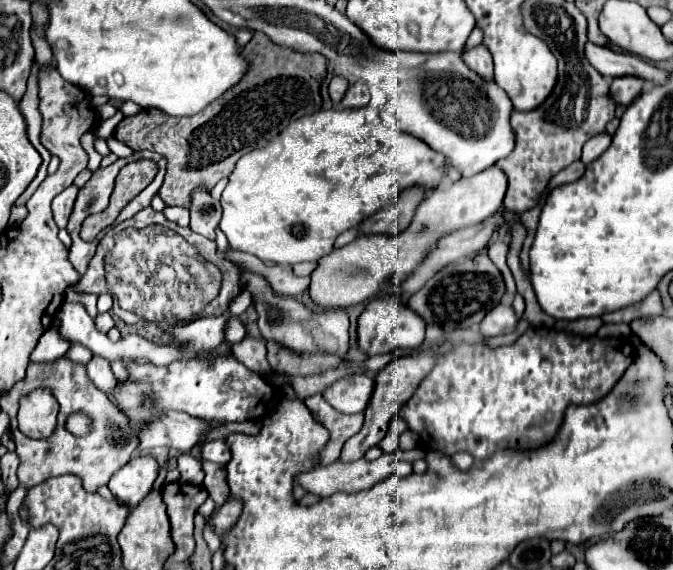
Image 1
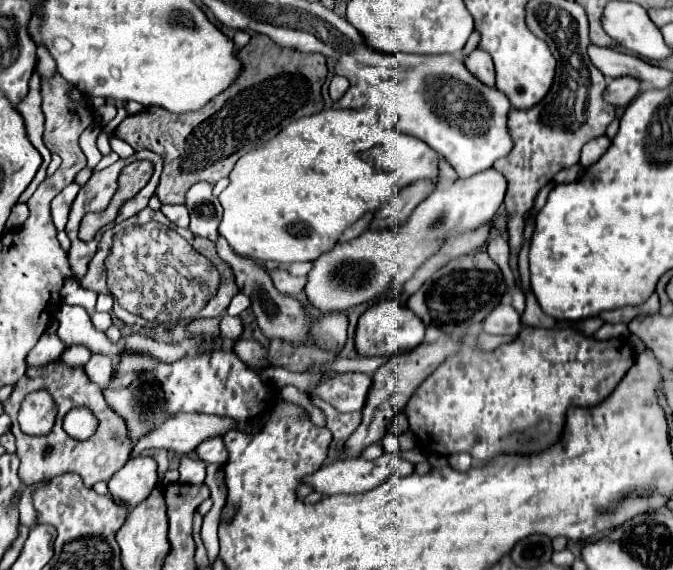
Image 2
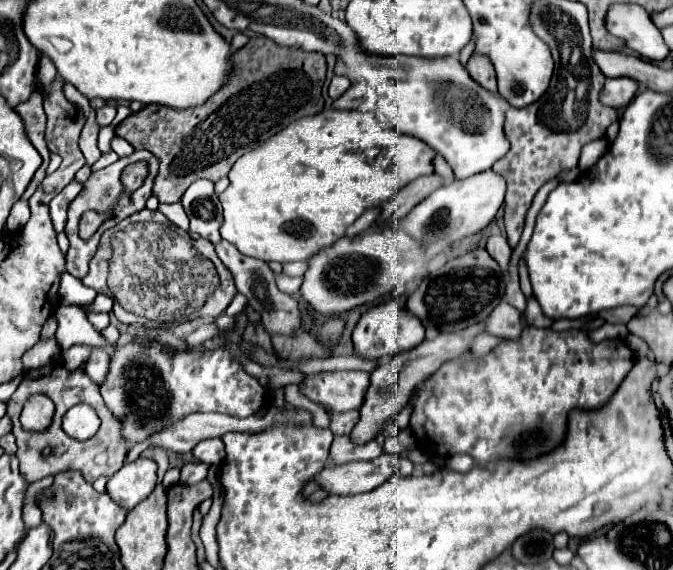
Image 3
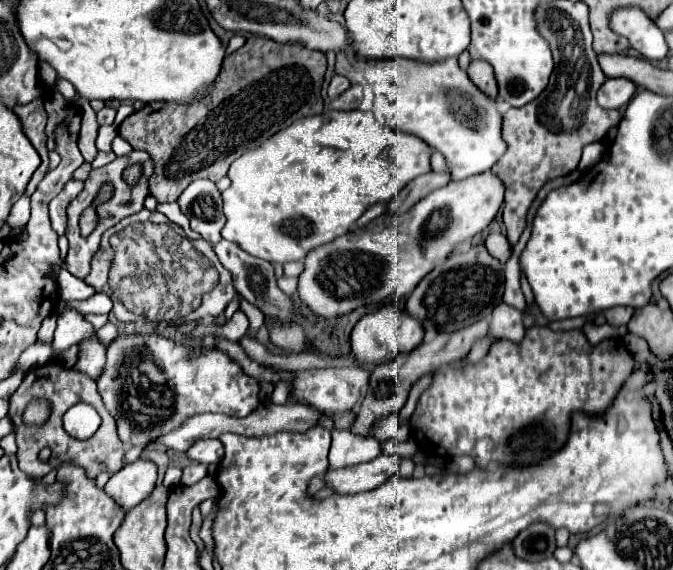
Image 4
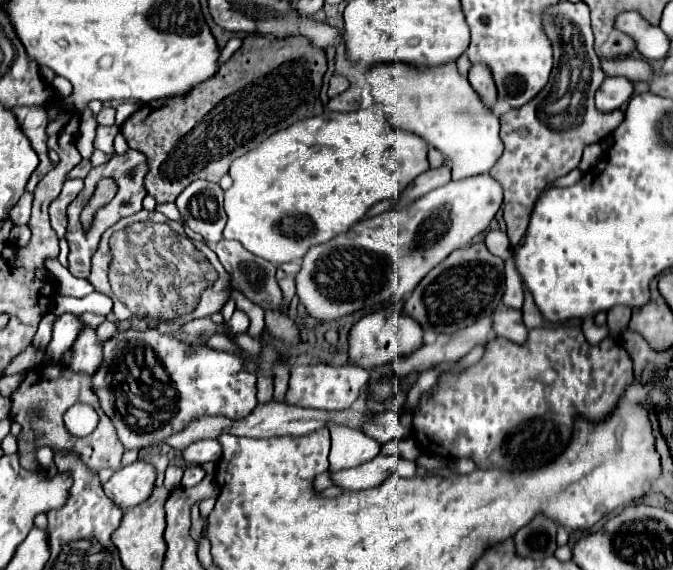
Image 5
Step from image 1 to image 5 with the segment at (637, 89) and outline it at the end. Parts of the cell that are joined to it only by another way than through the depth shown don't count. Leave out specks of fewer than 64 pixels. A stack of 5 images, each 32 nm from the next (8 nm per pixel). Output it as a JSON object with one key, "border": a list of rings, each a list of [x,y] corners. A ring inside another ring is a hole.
{"border":[[[608,76],[596,92],[596,106],[598,110],[610,112],[622,108],[634,92],[634,84],[622,76]]]}

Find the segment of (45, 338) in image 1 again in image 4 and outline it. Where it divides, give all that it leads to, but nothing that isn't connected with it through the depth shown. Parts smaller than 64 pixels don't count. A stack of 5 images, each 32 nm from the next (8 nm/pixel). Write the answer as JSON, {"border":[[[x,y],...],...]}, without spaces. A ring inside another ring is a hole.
{"border":[[[36,342],[36,344],[30,346],[28,350],[24,350],[24,354],[20,356],[20,360],[18,360],[18,370],[28,372],[30,368],[44,366],[44,364],[48,364],[50,360],[54,360],[52,342],[48,342],[48,344],[40,344],[40,342]]]}

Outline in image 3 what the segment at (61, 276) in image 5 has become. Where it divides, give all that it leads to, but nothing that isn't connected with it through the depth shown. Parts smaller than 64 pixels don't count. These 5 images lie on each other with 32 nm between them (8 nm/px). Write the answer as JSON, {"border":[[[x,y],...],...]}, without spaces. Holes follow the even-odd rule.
{"border":[[[64,274],[64,276],[62,276],[62,284],[60,284],[62,304],[92,306],[92,302],[94,302],[96,294],[98,294],[96,290],[86,288],[78,278],[72,278],[72,274]]]}

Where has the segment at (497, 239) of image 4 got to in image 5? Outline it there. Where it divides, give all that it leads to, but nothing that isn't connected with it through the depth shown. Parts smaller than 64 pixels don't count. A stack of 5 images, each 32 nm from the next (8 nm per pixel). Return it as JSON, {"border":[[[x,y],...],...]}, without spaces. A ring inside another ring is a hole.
{"border":[[[490,230],[488,234],[486,234],[486,246],[488,246],[488,250],[494,254],[494,256],[500,256],[502,260],[508,260],[510,256],[512,256],[512,246],[510,246],[510,240],[508,240],[508,236],[502,232],[502,230]]]}

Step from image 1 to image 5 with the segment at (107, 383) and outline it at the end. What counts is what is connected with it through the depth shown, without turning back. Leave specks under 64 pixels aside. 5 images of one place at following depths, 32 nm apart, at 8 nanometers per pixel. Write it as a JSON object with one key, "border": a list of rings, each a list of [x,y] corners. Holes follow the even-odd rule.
{"border":[[[86,328],[78,336],[72,350],[74,356],[70,362],[70,370],[92,376],[92,372],[96,372],[96,368],[100,366],[100,340],[96,338],[96,332],[92,328]]]}

